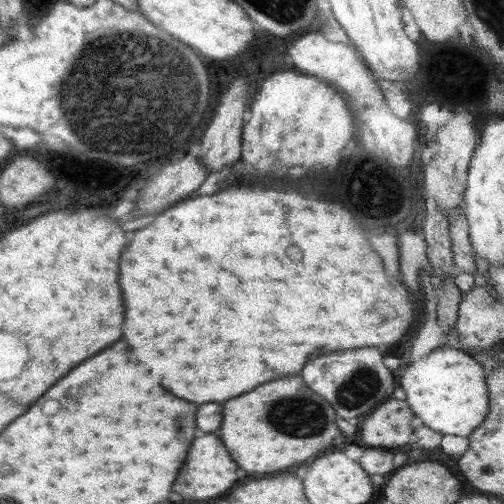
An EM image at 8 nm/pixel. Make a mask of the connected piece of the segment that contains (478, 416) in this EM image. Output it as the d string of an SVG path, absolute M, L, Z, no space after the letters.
M443 346L427 356L411 361L404 376L400 378L400 388L406 392L406 402L414 414L432 430L440 434L470 436L488 416L489 394L487 369L466 350Z

